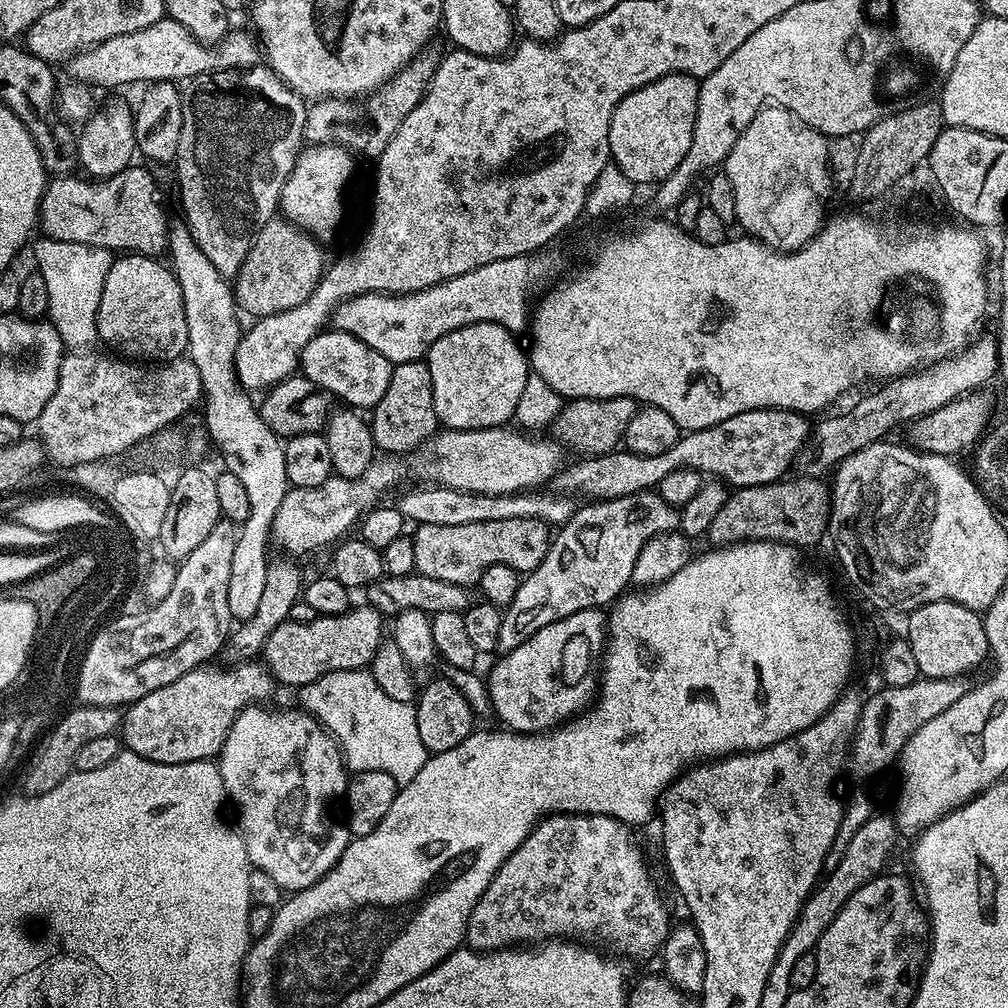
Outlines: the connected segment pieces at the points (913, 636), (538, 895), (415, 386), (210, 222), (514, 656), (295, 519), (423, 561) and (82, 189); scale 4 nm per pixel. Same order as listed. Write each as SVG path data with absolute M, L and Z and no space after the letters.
M926 602L907 613L906 620L906 639L910 650L914 650L914 659L918 661L921 677L951 680L964 678L968 671L978 667L984 659L989 659L988 639L981 613L958 602Z
M552 814L547 818L541 819L539 823L533 827L532 832L518 846L518 850L514 850L514 854L510 854L510 858L506 858L506 862L502 862L502 866L494 874L494 878L490 882L490 886L486 886L486 890L482 894L482 898L478 898L478 902L474 906L474 910L468 919L468 934L466 937L467 947L474 952L498 952L502 948L514 948L517 946L535 946L541 942L552 942L557 938L563 938L573 942L596 942L592 940L605 940L612 948L617 948L620 952L625 952L628 956L640 956L643 952L652 952L661 947L664 937L670 931L670 923L668 924L668 912L664 909L664 904L660 901L660 892L656 889L656 884L652 881L652 876L648 873L648 868L644 865L644 856L640 853L638 845L632 841L632 836L627 827L620 821L610 818L609 816L589 816L587 814Z
M424 360L402 362L395 365L388 379L386 394L370 410L372 440L384 454L415 453L427 444L438 431L434 410L434 390L430 382L430 370Z
M267 66L230 68L219 72L209 72L207 76L197 79L192 86L193 88L186 92L182 100L182 134L178 134L174 161L176 184L180 187L180 204L184 207L182 220L188 225L190 234L193 235L199 249L206 254L207 258L210 258L211 265L223 276L235 278L242 270L242 262L246 262L246 254L250 254L256 235L260 233L262 226L266 226L266 222L270 222L277 215L282 186L286 186L296 165L296 160L301 154L302 145L305 143L304 123L308 117L308 108L304 99L294 90L290 90L290 86L286 86L282 82L282 78L278 78L278 74L274 74Z
M587 608L586 610L578 610L578 614L570 614L566 618L562 618L558 622L550 622L550 626L542 626L542 630L538 630L530 638L526 638L526 642L522 642L522 646L514 646L514 650L503 653L499 658L500 661L493 666L489 672L486 672L488 681L488 693L490 694L490 702L492 703L492 711L495 719L500 719L505 729L513 732L547 732L549 728L556 727L565 718L571 718L587 709L593 703L594 697L598 692L598 676L594 671L592 673L592 664L599 665L604 655L606 647L606 616L601 609Z
M376 458L366 472L358 478L344 478L334 474L329 480L322 482L322 486L289 487L274 516L271 539L288 551L285 553L296 556L302 552L312 552L315 548L327 549L335 545L341 537L351 533L348 532L351 528L353 531L357 521L379 501L376 499L387 488L394 487L403 478L404 464L400 460L403 459Z
M506 518L498 522L470 522L466 526L418 524L411 537L417 573L442 582L472 586L495 564L510 566L521 574L533 572L548 549L550 528L534 518Z
M129 166L108 179L91 179L83 175L56 174L40 203L39 231L47 239L58 242L90 244L95 248L106 248L113 254L139 254L160 258L168 250L170 219L164 209L164 196L160 193L160 184L144 168Z

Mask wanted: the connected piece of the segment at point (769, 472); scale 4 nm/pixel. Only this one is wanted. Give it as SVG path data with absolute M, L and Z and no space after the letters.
M759 408L758 410L746 410L742 414L734 414L734 418L726 418L726 422L718 422L709 428L684 432L670 450L662 450L662 454L634 454L627 450L607 452L601 456L589 456L580 458L577 464L561 467L560 471L552 477L550 488L556 494L571 494L573 497L586 497L589 501L613 500L630 494L647 492L655 489L666 478L666 474L683 468L693 468L698 473L708 478L723 481L733 489L749 488L759 484L775 484L785 475L788 467L792 468L794 461L800 453L800 449L808 440L810 433L809 417L803 412L791 412L781 408Z

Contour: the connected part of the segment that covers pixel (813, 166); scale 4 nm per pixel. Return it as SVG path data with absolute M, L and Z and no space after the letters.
M765 106L761 108L760 113L754 118L754 122L750 122L750 126L746 126L746 130L738 138L738 142L734 142L734 150L730 150L728 159L722 165L723 175L728 176L734 186L736 219L739 227L744 227L743 231L751 236L753 240L760 240L763 244L768 244L775 248L777 252L792 252L796 248L802 248L805 244L809 244L825 223L824 207L827 206L828 199L831 198L832 194L834 195L832 174L829 171L828 147L829 141L822 133L817 128L811 128L805 120L800 120L796 117L789 108L779 106Z

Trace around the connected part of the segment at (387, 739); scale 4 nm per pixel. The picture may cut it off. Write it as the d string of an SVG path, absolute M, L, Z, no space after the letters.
M363 668L334 670L298 690L299 707L313 716L329 732L340 747L344 767L349 773L366 770L382 770L390 774L398 786L411 782L414 774L422 770L429 752L422 746L418 734L418 718L415 703L394 702L374 682L371 671Z

